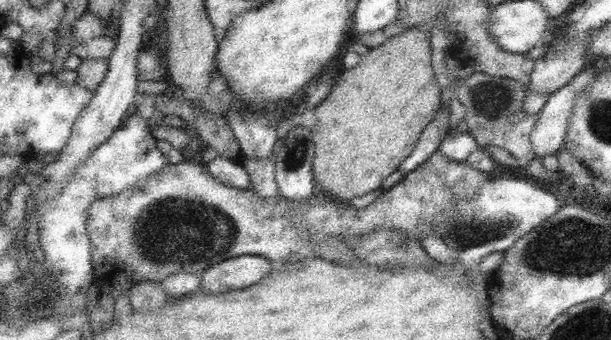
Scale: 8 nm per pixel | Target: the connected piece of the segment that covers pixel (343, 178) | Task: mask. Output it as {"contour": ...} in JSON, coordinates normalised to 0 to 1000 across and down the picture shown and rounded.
{"contour":[[[668,85],[642,106],[628,129],[606,150],[583,200],[563,206],[530,300],[517,318],[517,359],[509,415],[516,429],[511,512],[524,565],[566,600],[581,576],[599,574],[624,553],[625,535],[658,474],[671,459],[689,388],[712,347],[722,318],[723,276],[705,188],[705,97],[691,85]]]}

